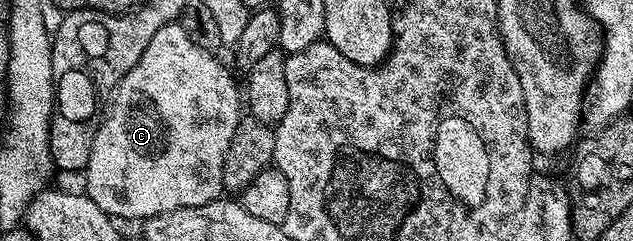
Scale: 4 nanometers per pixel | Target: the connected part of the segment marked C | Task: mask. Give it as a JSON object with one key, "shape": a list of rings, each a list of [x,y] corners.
{"shape":[[[173,21],[162,29],[158,29],[158,33],[154,33],[154,37],[150,37],[150,45],[146,45],[146,53],[142,53],[142,57],[138,57],[138,65],[134,65],[134,69],[130,69],[130,73],[126,73],[126,77],[122,77],[122,81],[117,85],[115,91],[111,92],[112,104],[109,105],[108,112],[103,112],[100,127],[96,130],[96,136],[90,149],[88,165],[82,172],[82,178],[84,178],[85,185],[88,186],[85,187],[86,193],[92,198],[94,205],[98,205],[98,209],[111,215],[113,220],[137,219],[137,221],[143,221],[176,209],[201,207],[221,198],[224,191],[224,182],[222,181],[224,158],[234,141],[234,133],[242,118],[242,112],[240,112],[240,107],[242,111],[242,91],[241,88],[240,91],[236,88],[235,77],[215,59],[216,57],[213,52],[194,45],[190,37],[187,36],[182,23]]]}

